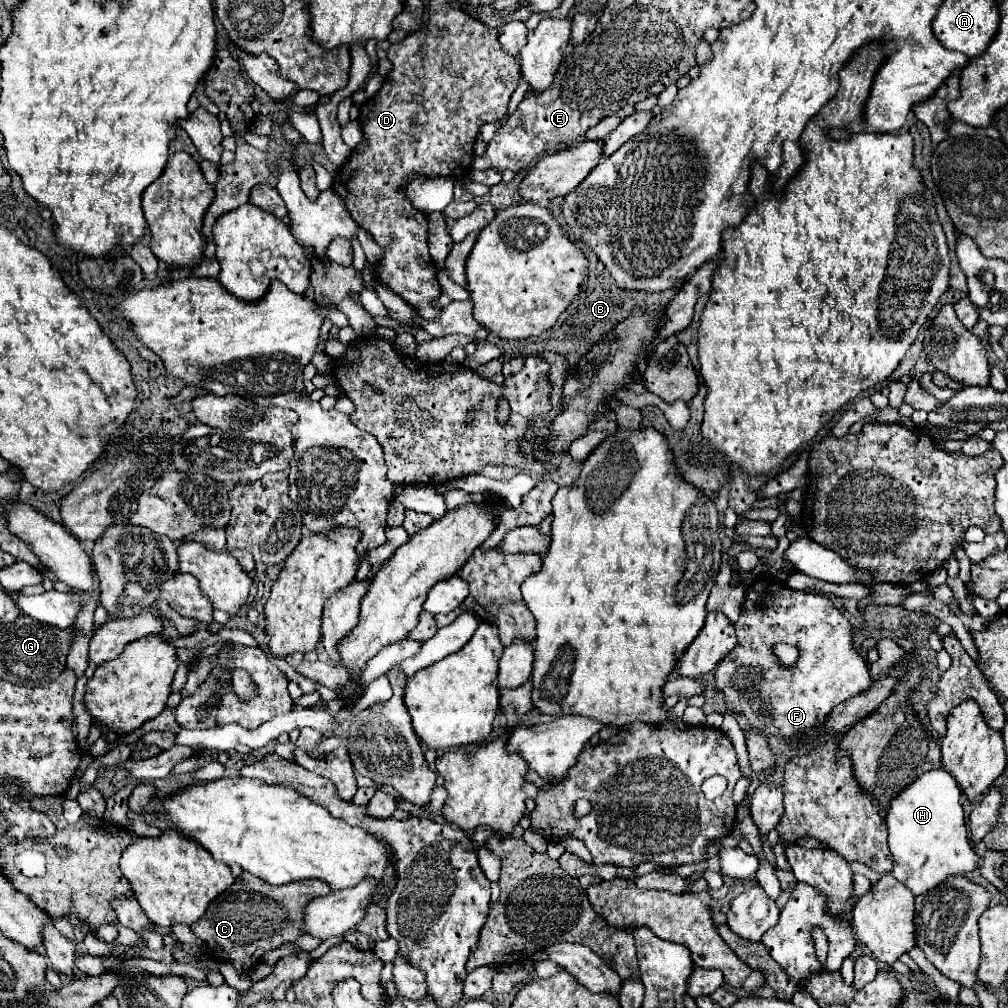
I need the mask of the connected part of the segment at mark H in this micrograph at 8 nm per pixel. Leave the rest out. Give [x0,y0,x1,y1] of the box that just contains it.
[886,768,980,896]

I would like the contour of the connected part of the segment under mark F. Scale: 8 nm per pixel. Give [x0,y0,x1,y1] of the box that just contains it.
[716,580,872,748]

